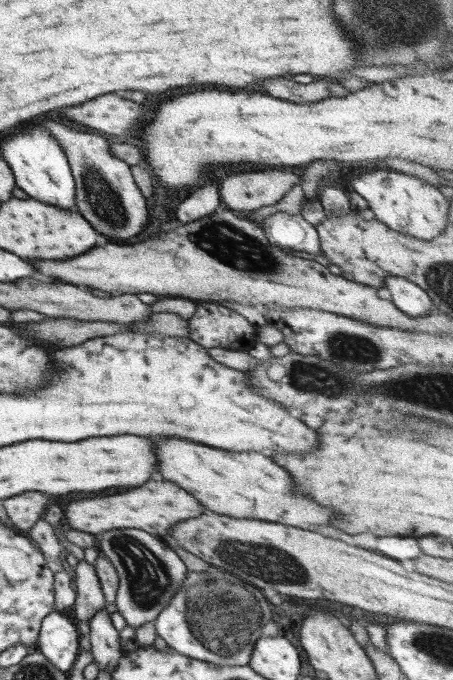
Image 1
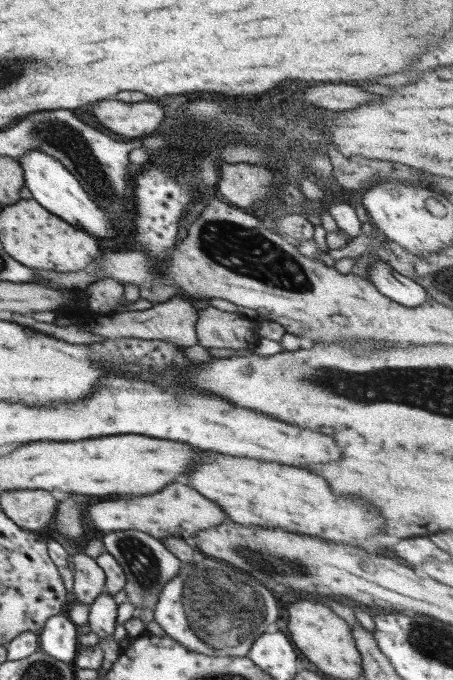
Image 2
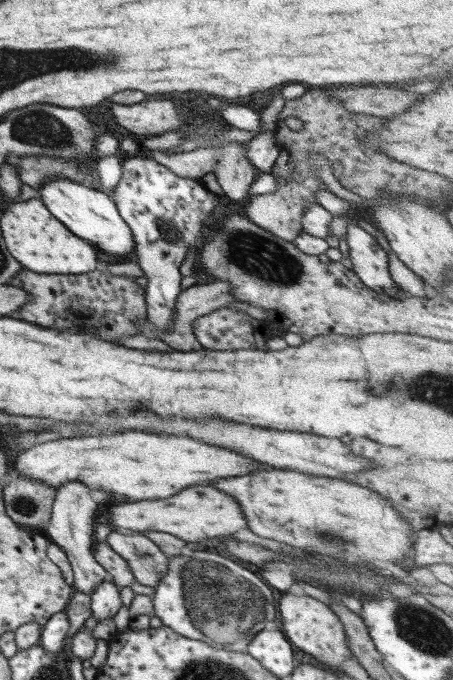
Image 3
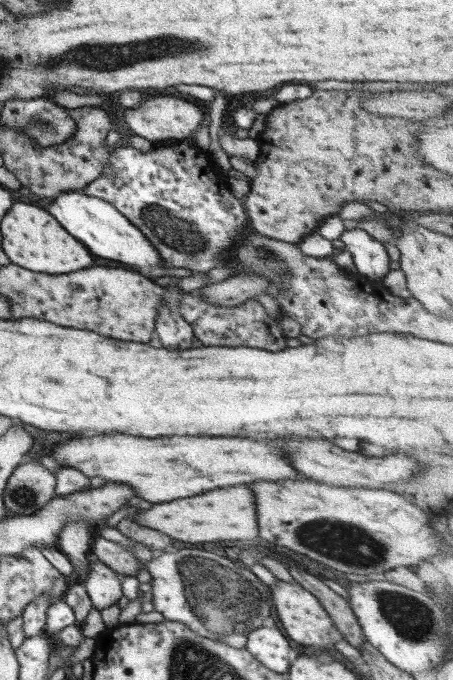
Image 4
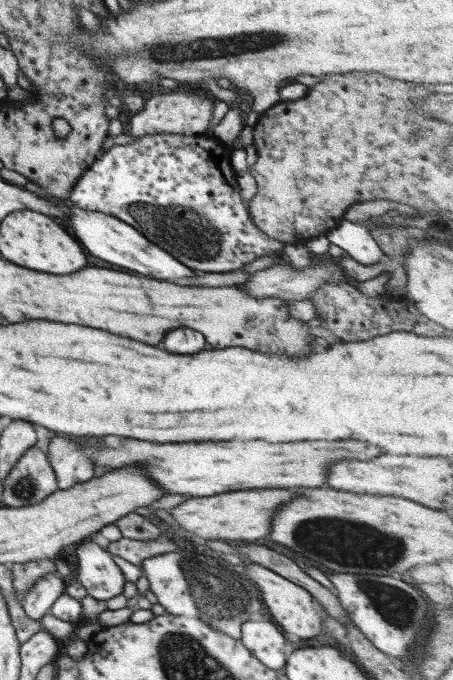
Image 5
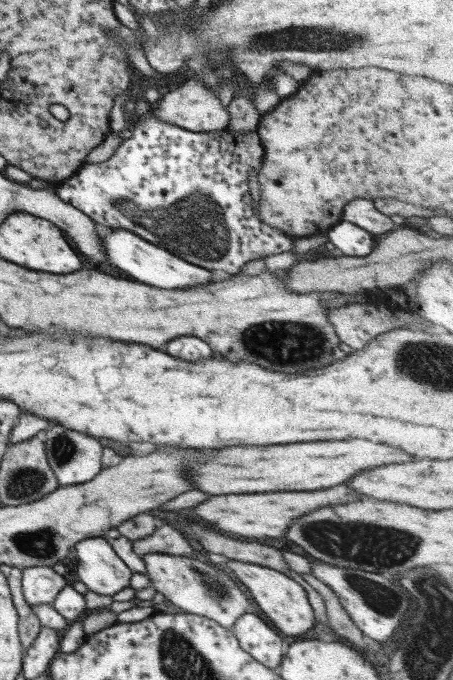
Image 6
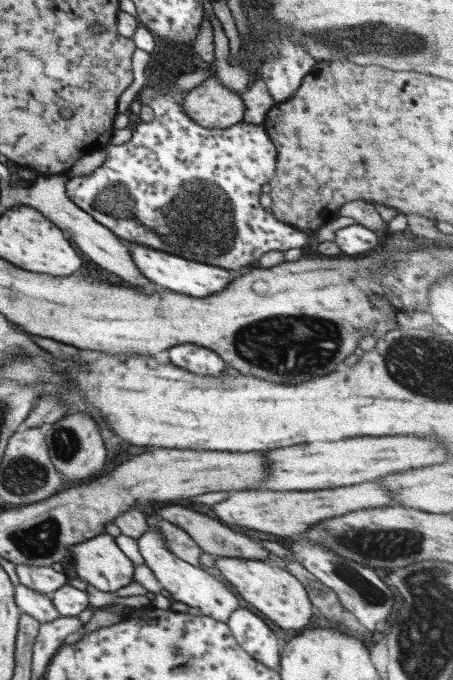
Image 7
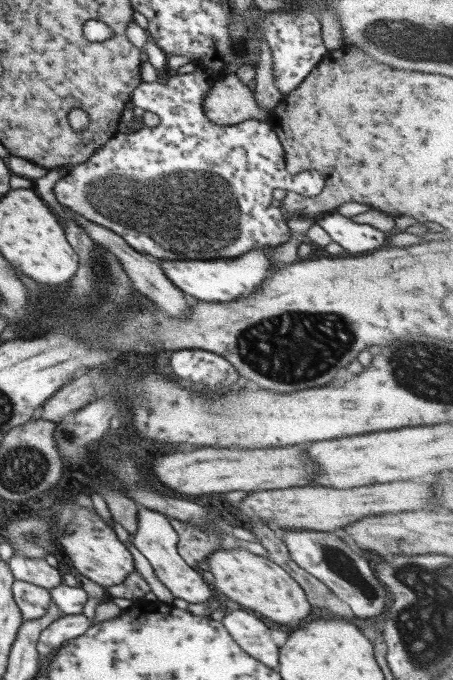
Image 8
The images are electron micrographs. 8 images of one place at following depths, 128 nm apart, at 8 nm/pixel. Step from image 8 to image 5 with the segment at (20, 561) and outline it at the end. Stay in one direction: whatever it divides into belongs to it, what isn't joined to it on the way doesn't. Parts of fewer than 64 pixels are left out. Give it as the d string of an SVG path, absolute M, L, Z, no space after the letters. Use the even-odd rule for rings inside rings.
M58 573L38 577L33 584L22 603L25 613L40 622L41 618L50 612L56 600L65 594L65 584L63 577Z

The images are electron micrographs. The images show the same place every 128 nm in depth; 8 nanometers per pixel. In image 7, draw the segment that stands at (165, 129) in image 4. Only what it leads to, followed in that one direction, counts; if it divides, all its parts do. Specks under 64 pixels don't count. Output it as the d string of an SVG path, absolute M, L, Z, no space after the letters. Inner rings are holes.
M214 76L186 92L182 108L188 118L192 118L196 124L209 129L227 129L232 125L242 123L242 119L244 119L243 96L220 84L218 78Z

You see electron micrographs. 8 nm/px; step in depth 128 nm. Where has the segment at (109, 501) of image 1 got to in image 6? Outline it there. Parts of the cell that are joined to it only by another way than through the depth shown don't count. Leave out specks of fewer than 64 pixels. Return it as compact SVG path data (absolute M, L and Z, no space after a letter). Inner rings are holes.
M341 484L332 488L308 492L264 492L264 494L228 494L214 496L196 506L196 518L206 522L208 526L226 532L238 534L234 537L250 538L279 538L284 536L288 526L294 523L294 518L300 518L308 512L314 512L322 506L346 504L359 497L364 497L350 485Z

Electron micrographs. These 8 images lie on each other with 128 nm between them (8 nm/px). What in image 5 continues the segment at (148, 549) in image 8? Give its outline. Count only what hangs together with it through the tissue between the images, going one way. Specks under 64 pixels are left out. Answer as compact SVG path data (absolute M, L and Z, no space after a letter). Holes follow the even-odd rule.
M179 550L146 558L141 568L149 580L149 596L174 616L199 618L235 639L241 638L244 621L260 621L261 614L264 620L270 620L257 584L222 560Z

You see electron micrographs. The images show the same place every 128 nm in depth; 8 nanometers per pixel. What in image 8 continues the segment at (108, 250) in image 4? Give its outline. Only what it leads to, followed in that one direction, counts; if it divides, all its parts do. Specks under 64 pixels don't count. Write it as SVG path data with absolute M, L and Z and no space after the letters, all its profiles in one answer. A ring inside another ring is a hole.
M258 247L251 251L245 252L242 256L234 258L223 258L214 260L163 260L156 259L156 262L164 269L167 277L178 287L181 291L184 291L187 296L197 301L206 302L231 302L231 300L238 300L254 292L267 280L267 278L273 273L273 269L278 266L274 266L273 260L270 259L270 253L272 248L266 248L266 250Z

